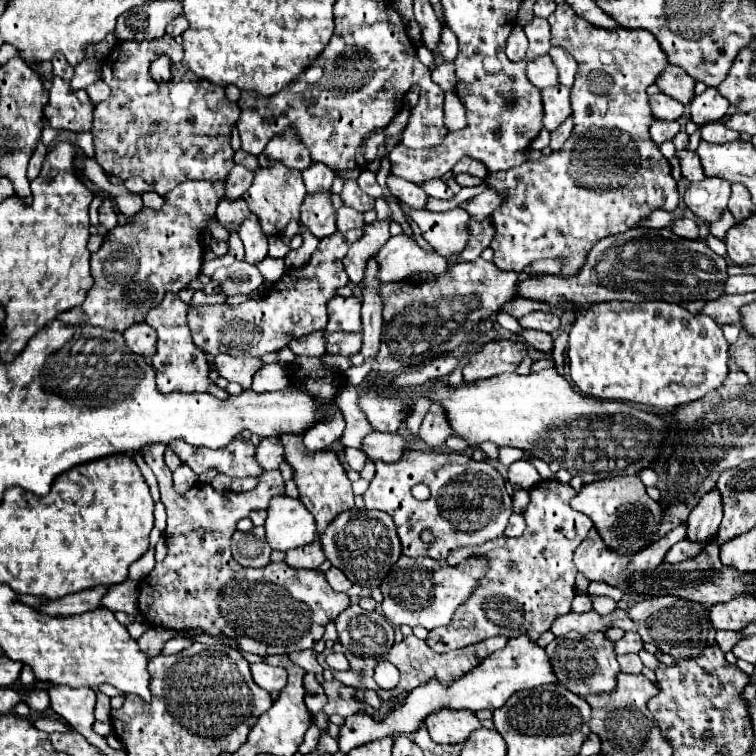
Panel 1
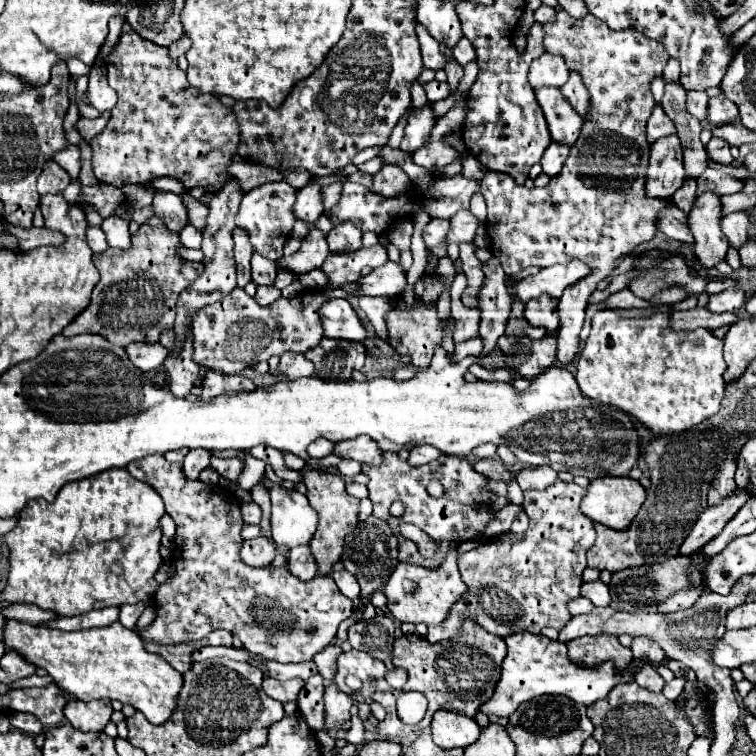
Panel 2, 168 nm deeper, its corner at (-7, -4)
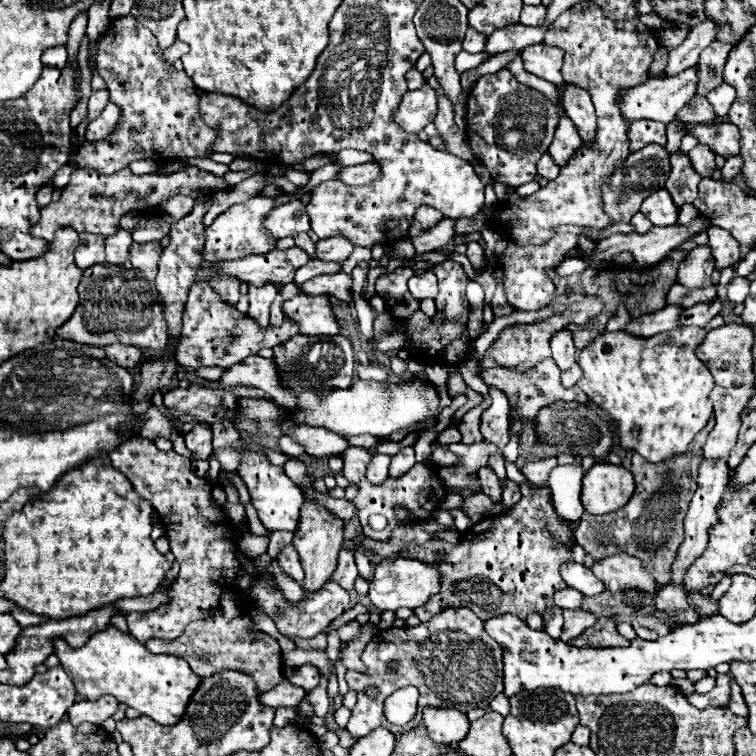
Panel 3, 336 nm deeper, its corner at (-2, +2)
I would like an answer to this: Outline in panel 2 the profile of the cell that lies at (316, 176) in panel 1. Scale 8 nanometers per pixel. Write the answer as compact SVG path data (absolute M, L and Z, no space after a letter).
M309 184L299 190L297 202L293 206L297 218L305 222L315 222L323 214L323 194L319 184Z

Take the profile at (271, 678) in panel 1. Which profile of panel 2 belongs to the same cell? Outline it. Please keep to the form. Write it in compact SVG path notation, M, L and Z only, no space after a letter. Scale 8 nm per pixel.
M263 678L263 690L267 696L279 700L279 702L289 702L289 700L297 700L299 690L303 688L303 680L273 680L273 678Z

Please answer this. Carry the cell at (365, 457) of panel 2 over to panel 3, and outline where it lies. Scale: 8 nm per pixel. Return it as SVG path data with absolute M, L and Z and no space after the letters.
M304 424L304 428L292 428L288 436L294 442L298 442L308 456L314 456L314 458L340 456L348 448L348 442L344 436L336 432L328 432L326 428L308 428L308 424Z

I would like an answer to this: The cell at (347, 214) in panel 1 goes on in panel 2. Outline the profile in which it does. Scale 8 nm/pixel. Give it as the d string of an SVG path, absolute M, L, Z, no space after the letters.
M341 222L327 236L329 250L331 252L357 250L357 248L361 248L361 236L363 236L363 232L357 230L357 226L353 226L351 222Z

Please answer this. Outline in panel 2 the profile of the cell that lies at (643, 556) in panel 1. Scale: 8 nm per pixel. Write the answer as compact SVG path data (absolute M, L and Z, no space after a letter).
M745 490L735 492L735 496L727 498L725 502L721 502L715 508L707 508L699 520L695 522L693 530L687 534L685 542L681 544L679 554L681 556L691 556L695 550L699 550L705 542L709 542L709 538L713 538L715 534L719 534L723 530L723 526L733 518L733 514L747 502L749 494Z

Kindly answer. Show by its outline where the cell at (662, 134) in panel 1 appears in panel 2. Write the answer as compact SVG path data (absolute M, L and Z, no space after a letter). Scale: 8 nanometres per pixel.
M673 134L659 138L651 144L649 172L647 172L647 194L649 196L671 196L685 178L685 166L681 166L681 142Z

